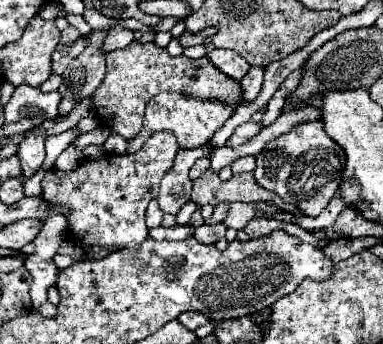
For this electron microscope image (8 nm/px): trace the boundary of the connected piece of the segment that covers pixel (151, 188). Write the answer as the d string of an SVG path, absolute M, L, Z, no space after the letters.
M161 131L155 133L149 141L137 153L131 155L111 155L99 161L85 161L79 169L69 173L69 177L61 181L45 181L43 183L43 199L47 199L53 205L61 205L61 209L67 209L67 229L69 237L75 245L83 249L87 259L93 259L93 255L101 251L113 251L113 249L135 249L149 237L149 229L145 225L145 209L151 199L159 193L159 181L167 169L171 169L173 159L177 155L177 141L171 133Z

